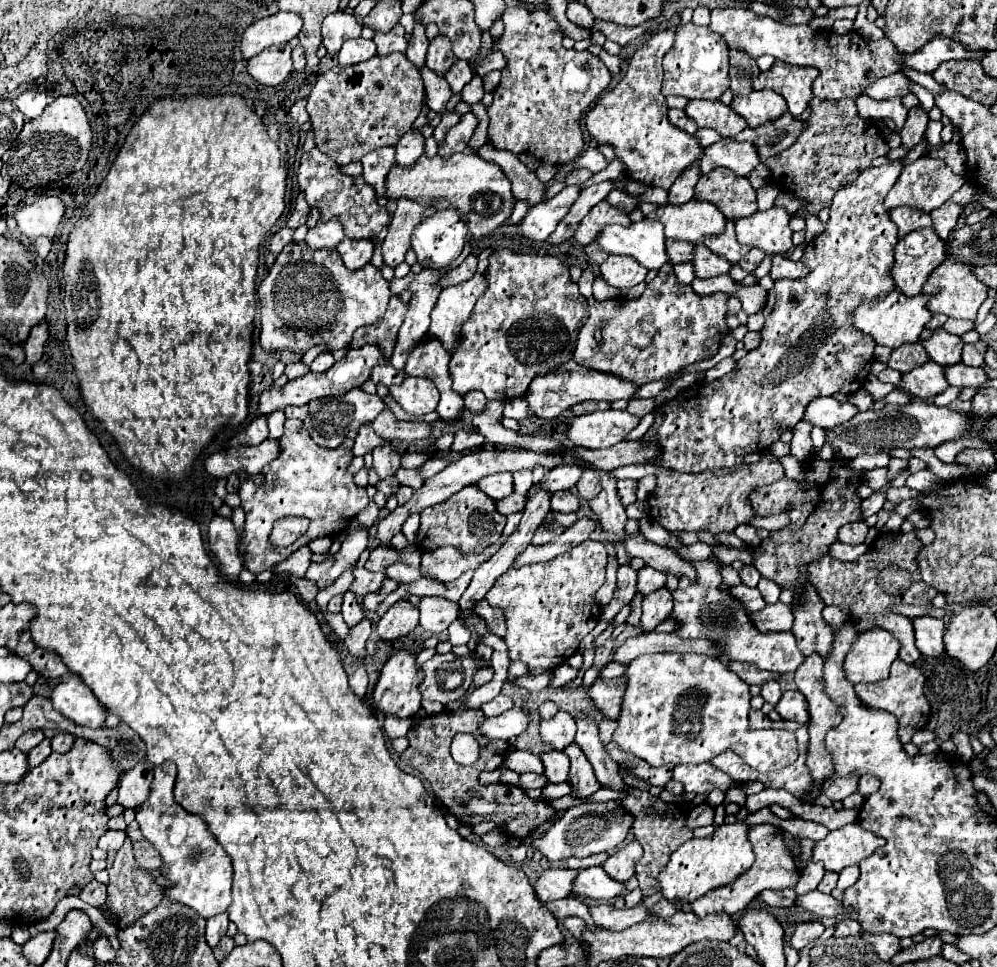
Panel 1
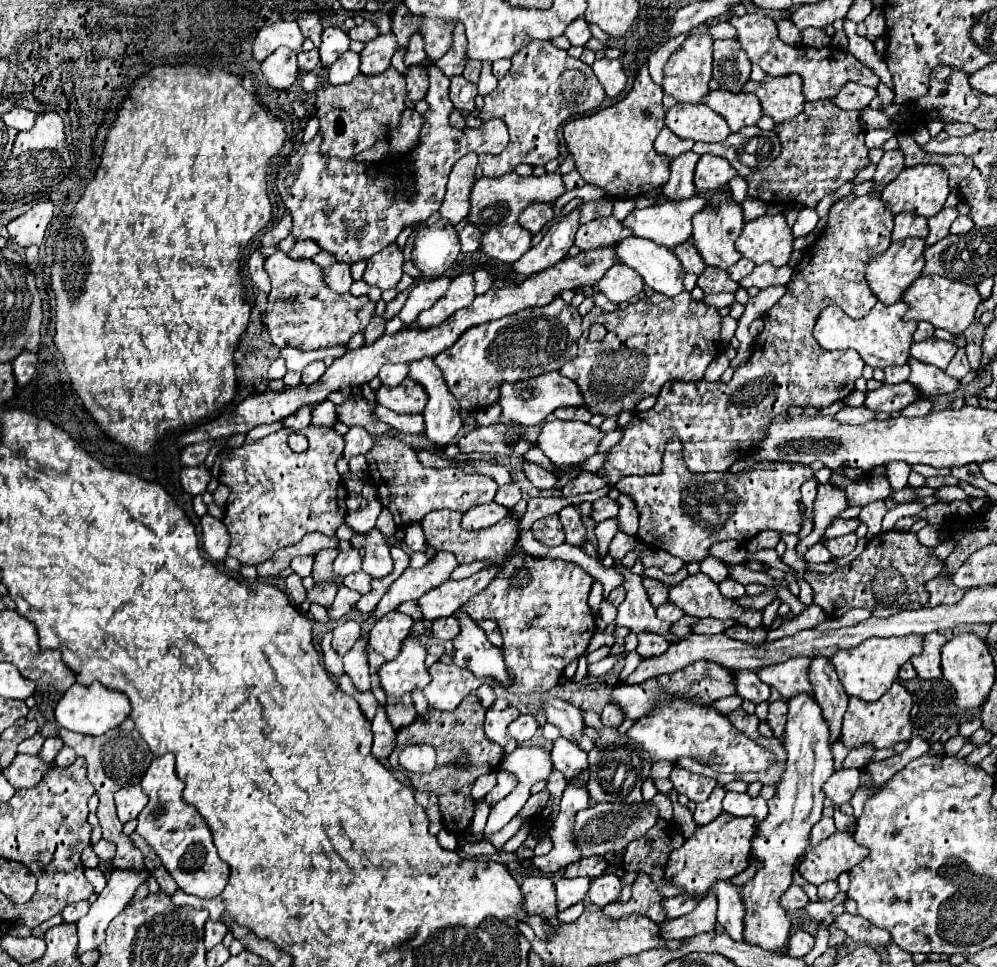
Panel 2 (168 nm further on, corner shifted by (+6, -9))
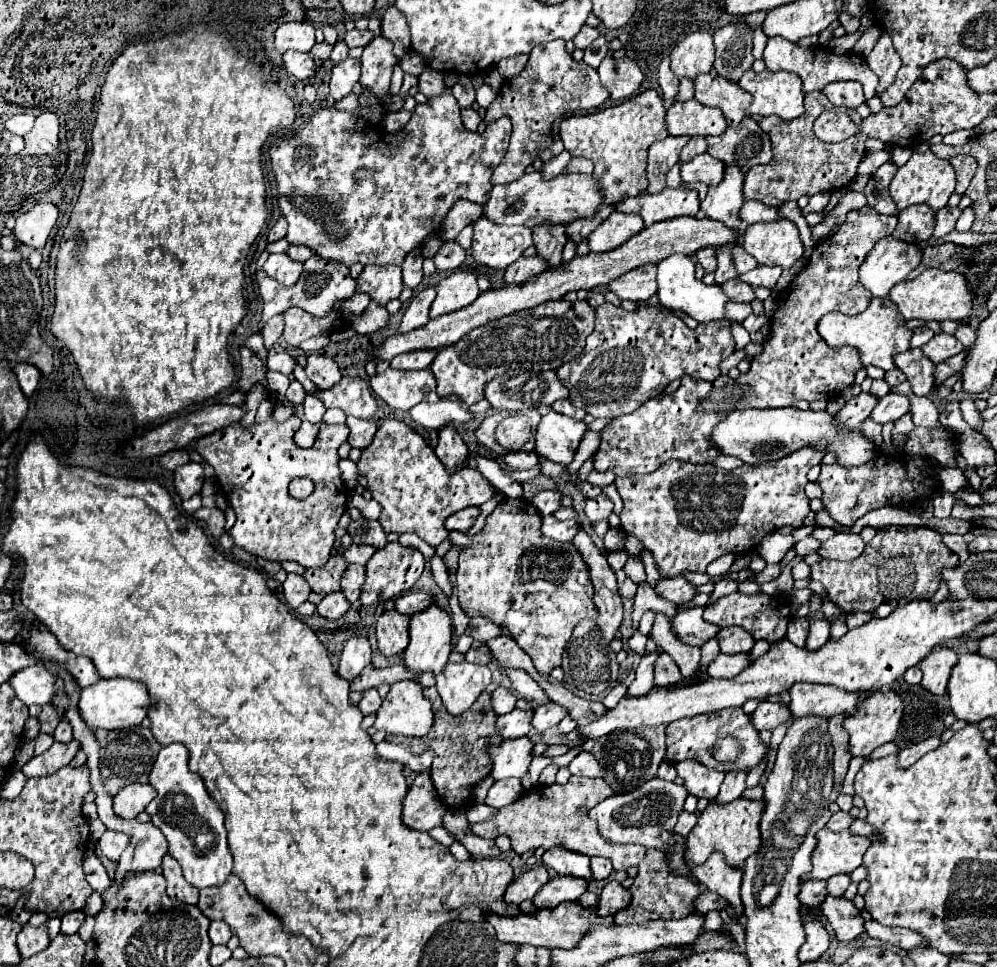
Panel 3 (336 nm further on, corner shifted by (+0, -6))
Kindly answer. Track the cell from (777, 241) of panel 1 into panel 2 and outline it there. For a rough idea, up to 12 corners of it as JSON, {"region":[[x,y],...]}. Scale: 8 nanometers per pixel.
{"region":[[783,214],[745,222],[735,248],[785,266],[793,234]]}

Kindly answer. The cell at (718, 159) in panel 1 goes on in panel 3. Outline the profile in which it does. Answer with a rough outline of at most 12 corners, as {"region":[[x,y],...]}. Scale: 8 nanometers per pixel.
{"region":[[701,153],[681,165],[681,181],[715,185],[723,161]]}

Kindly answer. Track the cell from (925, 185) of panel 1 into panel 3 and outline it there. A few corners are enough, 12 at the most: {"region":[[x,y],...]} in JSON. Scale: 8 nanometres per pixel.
{"region":[[929,143],[889,185],[899,211],[925,203],[947,205],[955,189],[951,163],[935,157]]}

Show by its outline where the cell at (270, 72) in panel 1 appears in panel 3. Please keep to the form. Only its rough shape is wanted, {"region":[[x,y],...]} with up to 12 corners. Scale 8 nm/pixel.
{"region":[[287,51],[287,71],[301,81],[317,67],[309,53]]}

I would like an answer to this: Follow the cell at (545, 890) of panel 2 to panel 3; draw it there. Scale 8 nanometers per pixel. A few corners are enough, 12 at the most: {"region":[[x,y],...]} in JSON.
{"region":[[541,863],[509,883],[503,899],[519,905],[549,881]]}

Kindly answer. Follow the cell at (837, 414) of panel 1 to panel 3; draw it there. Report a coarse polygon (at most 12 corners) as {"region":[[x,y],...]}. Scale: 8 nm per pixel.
{"region":[[887,393],[873,413],[875,423],[897,421],[911,411],[909,397]]}

